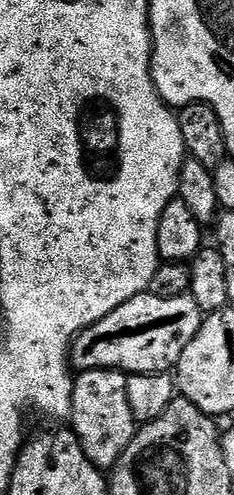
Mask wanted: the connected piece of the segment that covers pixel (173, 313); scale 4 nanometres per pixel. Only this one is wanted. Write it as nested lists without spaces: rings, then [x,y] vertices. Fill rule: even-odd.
[[[151,294],[136,295],[131,301],[119,305],[107,317],[95,321],[87,329],[77,334],[73,346],[69,348],[69,362],[74,372],[94,371],[95,369],[107,369],[108,371],[123,371],[126,375],[138,375],[139,373],[169,373],[174,370],[187,345],[199,333],[203,312],[201,307],[193,300],[190,294],[179,297],[155,297]]]

